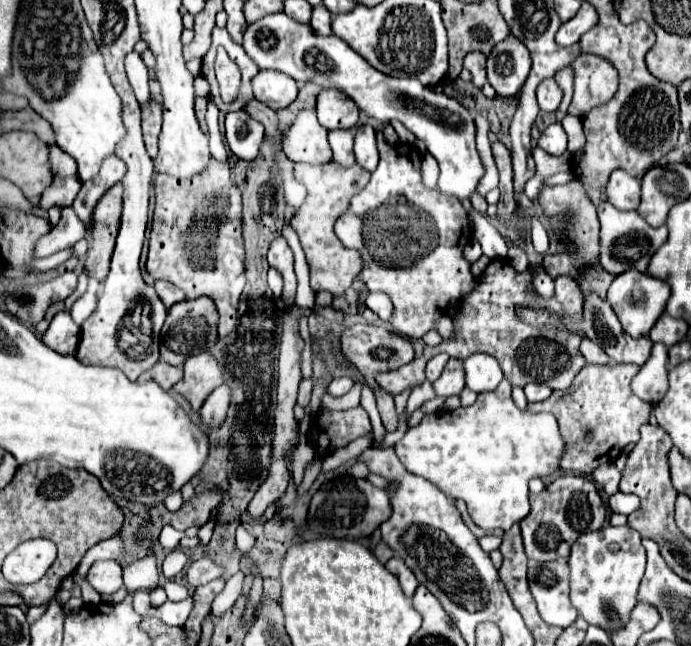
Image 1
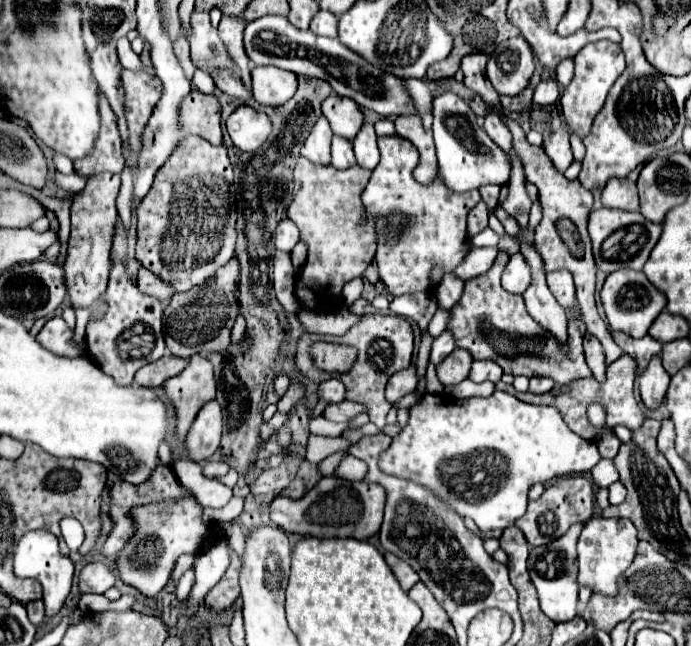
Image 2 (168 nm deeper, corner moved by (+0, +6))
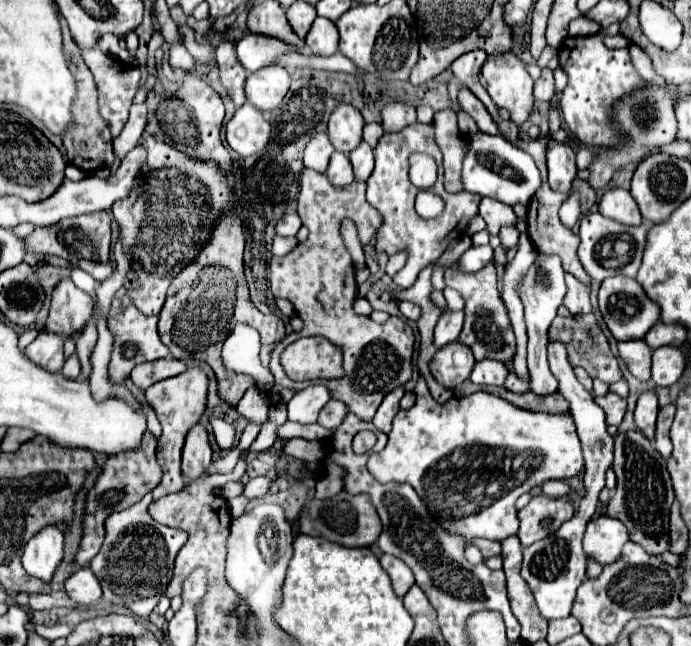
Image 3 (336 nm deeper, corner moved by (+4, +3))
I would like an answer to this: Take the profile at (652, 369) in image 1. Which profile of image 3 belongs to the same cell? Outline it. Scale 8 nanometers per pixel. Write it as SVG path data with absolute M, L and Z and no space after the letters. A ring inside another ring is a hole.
M653 390L643 392L637 400L637 408L635 408L635 424L637 428L649 438L653 440L655 436L655 420L657 420L657 412L659 412L659 404L657 404L657 396Z

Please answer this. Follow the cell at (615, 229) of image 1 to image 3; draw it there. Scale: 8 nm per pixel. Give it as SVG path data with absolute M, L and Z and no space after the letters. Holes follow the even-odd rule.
M589 212L581 218L581 224L579 224L581 244L579 244L577 256L579 256L585 272L597 282L603 282L605 278L617 276L617 274L635 278L635 274L641 266L645 236L647 236L647 226L645 224L625 226L625 224L619 224L615 220L609 220L605 216L601 216L599 212Z

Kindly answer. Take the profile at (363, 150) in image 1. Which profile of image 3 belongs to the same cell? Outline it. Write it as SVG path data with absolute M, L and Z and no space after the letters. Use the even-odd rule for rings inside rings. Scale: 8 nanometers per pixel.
M361 142L349 154L349 160L351 160L351 166L353 166L353 172L355 172L357 182L367 182L367 178L373 172L373 150L369 148L369 144L367 142Z

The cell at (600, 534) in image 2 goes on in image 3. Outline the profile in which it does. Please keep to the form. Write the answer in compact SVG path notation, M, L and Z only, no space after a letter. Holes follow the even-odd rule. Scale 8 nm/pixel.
M599 516L589 520L583 548L587 556L595 556L601 564L615 562L623 550L623 544L629 540L625 526L611 516Z

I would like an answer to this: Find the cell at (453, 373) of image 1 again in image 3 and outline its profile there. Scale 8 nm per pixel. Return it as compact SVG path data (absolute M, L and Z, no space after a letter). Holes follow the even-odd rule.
M461 342L445 344L435 352L435 356L429 362L429 370L433 378L445 388L455 388L461 382L465 382L473 366L475 366L473 352L469 350L469 346Z

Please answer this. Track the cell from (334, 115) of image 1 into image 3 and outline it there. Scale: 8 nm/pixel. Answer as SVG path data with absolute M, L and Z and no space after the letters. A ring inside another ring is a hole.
M339 104L329 118L329 140L335 150L349 154L355 150L363 136L365 120L351 104Z

